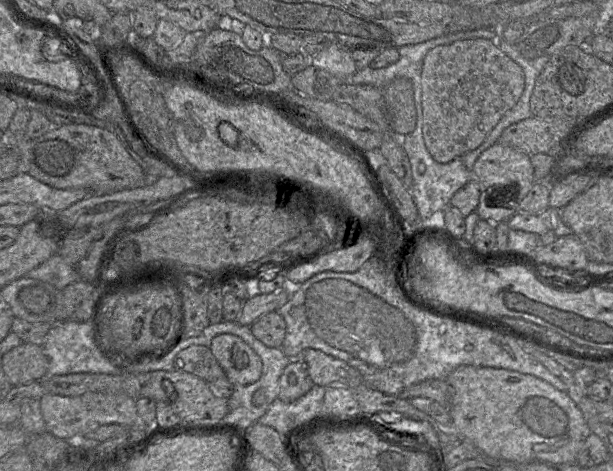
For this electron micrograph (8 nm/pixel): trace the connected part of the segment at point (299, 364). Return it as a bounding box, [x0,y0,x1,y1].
[278,359,315,403]

